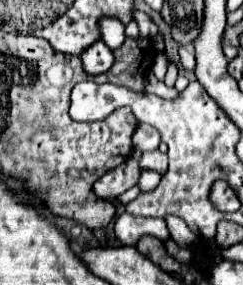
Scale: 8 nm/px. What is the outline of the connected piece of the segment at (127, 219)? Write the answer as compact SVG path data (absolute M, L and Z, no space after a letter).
M123 213L115 221L115 235L123 245L135 245L143 235L155 235L161 241L169 239L169 231L163 219L157 217L135 217L131 213Z

